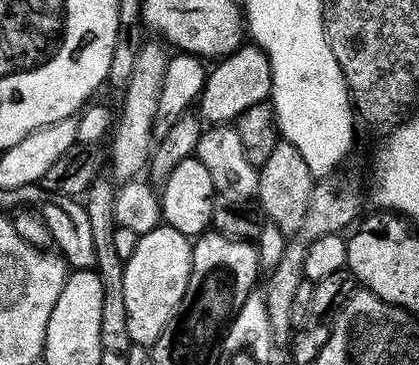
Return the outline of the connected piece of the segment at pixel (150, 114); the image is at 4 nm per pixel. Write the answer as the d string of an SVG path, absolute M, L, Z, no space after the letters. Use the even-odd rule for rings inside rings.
M148 41L136 53L132 61L132 71L128 79L122 111L115 118L114 128L110 133L112 139L112 169L120 179L132 179L140 168L150 161L150 146L153 144L151 125L157 122L159 96L163 86L163 77L170 58L161 41Z

